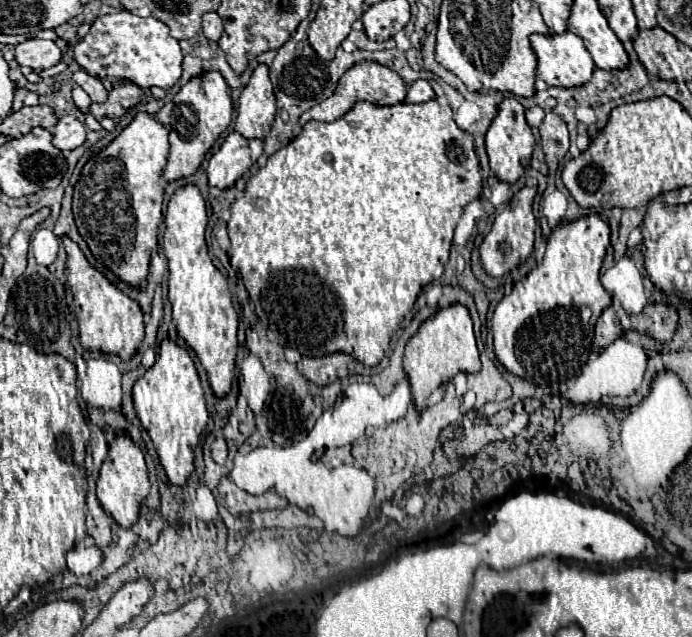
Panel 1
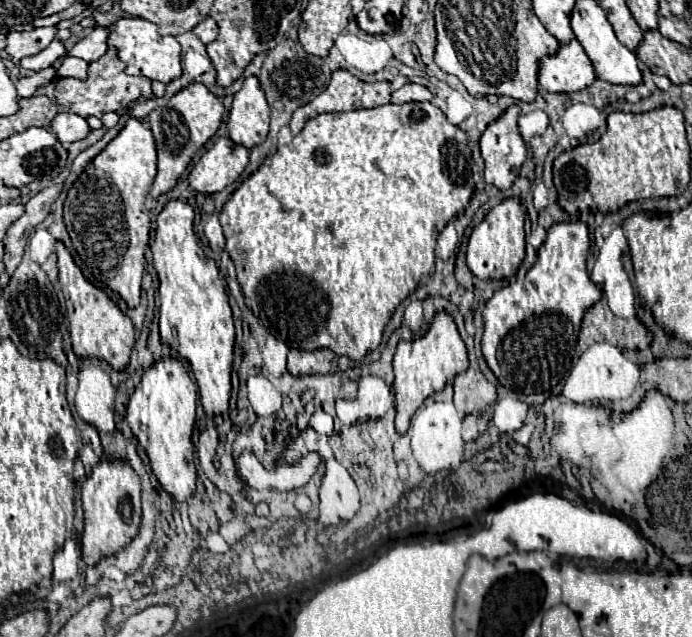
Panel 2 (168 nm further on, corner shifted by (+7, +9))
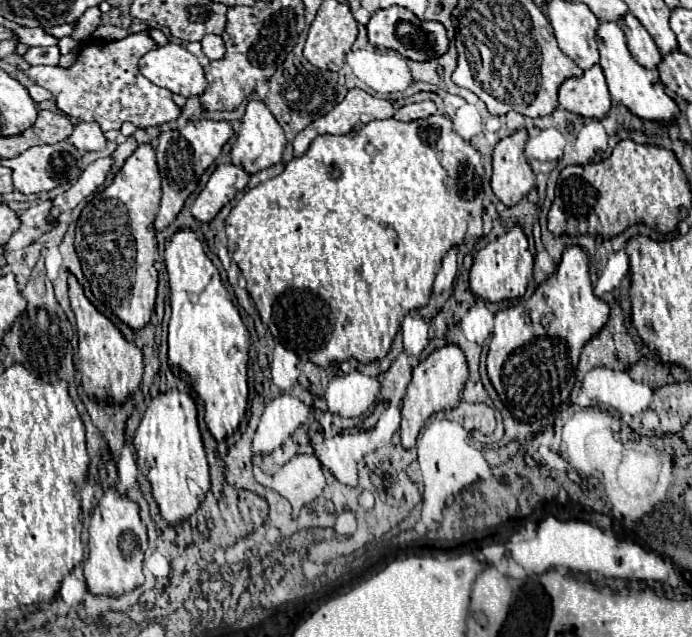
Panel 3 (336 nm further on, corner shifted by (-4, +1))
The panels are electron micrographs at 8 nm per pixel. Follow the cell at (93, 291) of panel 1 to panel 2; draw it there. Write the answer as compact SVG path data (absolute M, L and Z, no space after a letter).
M57 242L57 266L59 266L59 282L67 300L67 316L69 316L69 332L73 350L77 356L95 356L105 358L115 370L121 370L129 362L131 348L135 344L135 326L127 314L97 286L93 286L81 272L81 268L73 262L69 250L63 242Z

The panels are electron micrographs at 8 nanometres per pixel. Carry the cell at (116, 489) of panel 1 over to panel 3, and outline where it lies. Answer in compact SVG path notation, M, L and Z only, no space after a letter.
M108 488L92 512L90 540L88 540L88 562L84 566L88 592L94 596L118 598L144 582L142 560L148 548L146 526L140 520L138 506L120 496L114 488Z

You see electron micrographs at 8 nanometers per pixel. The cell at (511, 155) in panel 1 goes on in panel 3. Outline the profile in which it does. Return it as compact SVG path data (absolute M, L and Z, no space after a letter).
M518 130L502 138L492 154L492 190L506 206L514 206L526 198L536 182L536 176L524 158L526 140L526 130Z

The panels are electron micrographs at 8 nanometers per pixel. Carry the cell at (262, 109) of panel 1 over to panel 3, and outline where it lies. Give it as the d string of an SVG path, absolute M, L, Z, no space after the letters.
M250 100L246 106L246 114L242 116L242 126L240 126L240 132L236 136L236 142L232 144L232 152L230 152L232 164L242 166L248 174L258 174L260 170L274 166L282 160L284 146L286 146L284 130L276 122L276 118L272 118L272 112L264 106L264 102Z

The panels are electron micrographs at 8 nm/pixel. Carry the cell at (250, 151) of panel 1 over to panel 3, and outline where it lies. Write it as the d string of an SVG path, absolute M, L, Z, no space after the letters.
M220 164L212 172L204 190L198 194L196 202L192 204L190 208L192 216L202 224L212 222L214 216L220 212L220 208L226 206L230 200L234 200L234 196L242 192L246 184L248 184L248 174L240 166Z

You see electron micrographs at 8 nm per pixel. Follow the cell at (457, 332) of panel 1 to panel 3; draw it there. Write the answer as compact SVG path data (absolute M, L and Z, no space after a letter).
M454 344L434 350L426 360L422 360L414 366L412 382L402 400L400 438L402 438L404 448L412 448L416 444L416 436L418 436L420 428L432 414L436 414L440 410L452 410L460 404L460 392L462 392L466 380L468 380L466 358L464 358L464 352Z

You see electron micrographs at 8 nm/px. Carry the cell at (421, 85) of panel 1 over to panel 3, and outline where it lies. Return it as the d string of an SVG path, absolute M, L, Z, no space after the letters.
M418 102L418 104L410 104L410 106L402 106L400 110L396 110L394 118L400 122L412 122L412 120L420 120L420 118L428 118L436 114L436 104L434 102Z

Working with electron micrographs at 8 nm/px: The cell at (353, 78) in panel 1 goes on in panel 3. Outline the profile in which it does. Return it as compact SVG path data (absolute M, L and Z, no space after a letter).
M352 88L344 102L340 102L332 112L318 118L310 126L306 126L302 132L296 134L292 146L294 156L302 156L310 142L320 134L348 134L358 128L362 128L366 122L380 120L380 118L392 118L394 108L390 100L376 98L360 88Z

